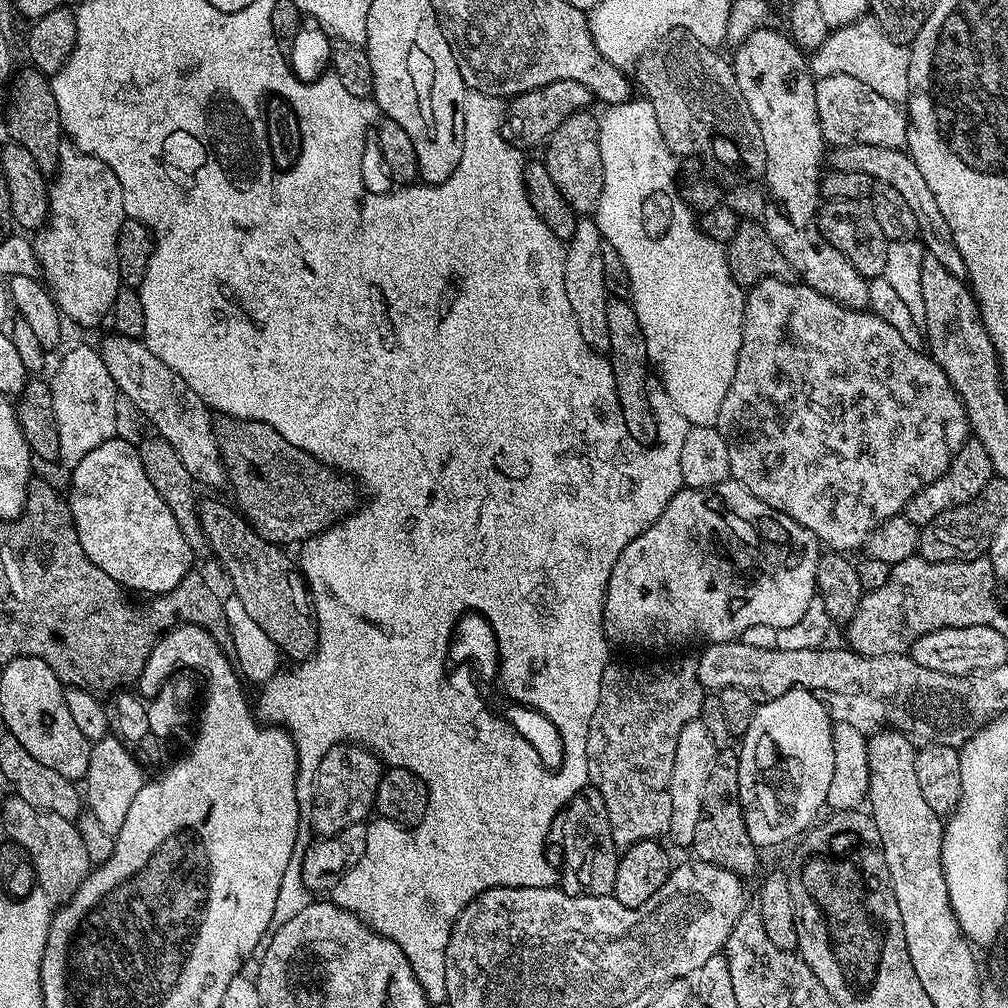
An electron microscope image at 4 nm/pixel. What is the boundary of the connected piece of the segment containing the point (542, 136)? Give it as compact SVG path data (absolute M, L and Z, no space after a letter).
M555 80L541 88L523 92L521 96L511 97L509 106L503 113L500 121L502 138L514 148L527 150L527 148L543 149L548 139L566 122L566 118L583 113L588 103L593 103L594 97L582 82L577 80Z

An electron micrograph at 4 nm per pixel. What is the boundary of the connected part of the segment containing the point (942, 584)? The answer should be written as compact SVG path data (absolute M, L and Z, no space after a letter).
M919 554L892 565L890 578L878 590L861 595L854 614L846 622L848 628L847 647L860 656L898 656L907 653L912 643L922 634L942 628L962 626L996 626L1000 620L1000 604L996 601L994 566L987 555L973 560L947 560L930 562Z

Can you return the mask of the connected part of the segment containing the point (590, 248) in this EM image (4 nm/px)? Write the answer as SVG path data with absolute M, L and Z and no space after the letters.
M577 219L572 239L567 241L564 250L564 281L566 282L566 296L570 298L570 306L576 315L584 340L597 349L608 340L608 322L610 315L606 306L610 299L606 286L606 274L602 274L602 250L604 236L598 230L595 219Z

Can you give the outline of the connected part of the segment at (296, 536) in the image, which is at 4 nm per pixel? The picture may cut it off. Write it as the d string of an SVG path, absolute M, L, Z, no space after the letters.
M220 414L214 427L224 474L236 495L235 507L268 543L295 545L320 535L356 511L357 481L291 444L272 424Z

